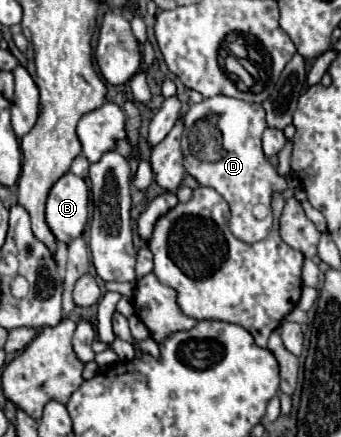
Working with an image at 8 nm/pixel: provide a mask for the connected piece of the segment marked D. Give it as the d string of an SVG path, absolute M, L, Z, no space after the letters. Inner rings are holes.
M225 95L209 97L203 99L197 105L191 105L189 111L185 113L185 131L181 139L183 155L185 155L185 169L191 177L195 177L201 185L217 189L223 199L231 207L231 221L229 229L231 233L245 241L245 243L255 243L267 237L271 231L273 215L271 215L271 195L275 191L283 191L287 187L285 179L277 175L275 167L267 161L261 149L261 135L265 131L265 113L261 113L261 105L257 103L247 103L241 99L231 99Z

